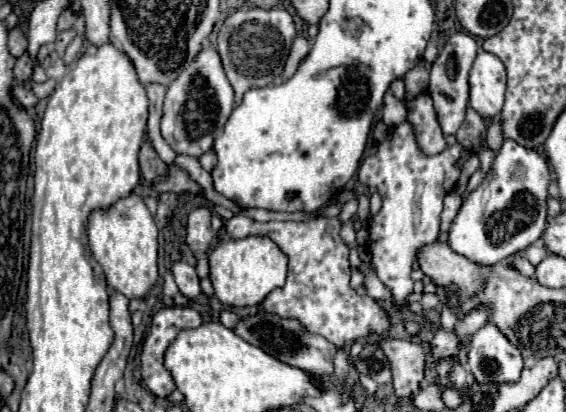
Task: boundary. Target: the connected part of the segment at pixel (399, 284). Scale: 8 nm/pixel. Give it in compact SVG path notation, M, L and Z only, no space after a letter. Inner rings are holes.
M408 122L396 126L384 142L378 144L376 154L366 156L358 170L362 184L374 184L382 196L382 208L369 222L368 248L371 265L378 278L388 286L392 304L396 310L408 308L408 296L412 294L412 262L418 248L432 244L438 238L440 212L444 196L454 188L462 164L470 158L460 144L448 146L436 156L424 156L418 150L414 130Z

